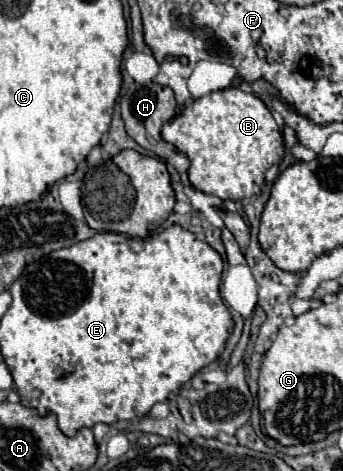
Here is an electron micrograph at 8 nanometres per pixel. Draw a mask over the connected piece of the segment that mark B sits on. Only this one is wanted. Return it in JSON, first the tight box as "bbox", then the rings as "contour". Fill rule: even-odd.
{"bbox":[163,86,285,199],"contour":[[[239,86],[229,87],[229,89],[221,89],[221,91],[213,91],[209,95],[203,95],[199,99],[193,99],[189,93],[189,99],[179,105],[181,113],[175,115],[171,121],[167,121],[163,125],[163,139],[173,143],[179,151],[183,151],[189,161],[189,181],[195,189],[207,193],[207,195],[215,195],[219,199],[245,199],[245,197],[253,197],[261,193],[261,185],[265,183],[265,171],[271,165],[281,163],[283,155],[285,155],[285,139],[279,131],[279,125],[275,123],[271,111],[267,109],[267,105],[255,97],[253,93],[245,93],[241,91]]]}

